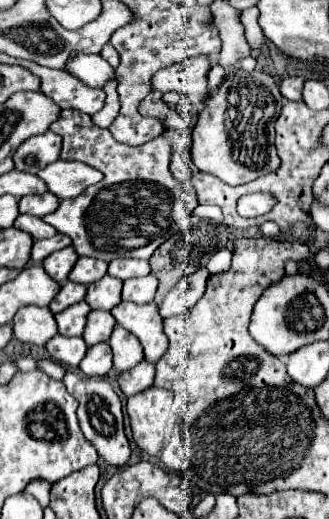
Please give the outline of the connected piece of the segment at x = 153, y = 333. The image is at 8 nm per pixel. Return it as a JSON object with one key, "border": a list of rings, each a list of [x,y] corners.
{"border":[[[121,301],[111,315],[117,319],[121,327],[131,331],[143,345],[144,358],[151,363],[157,363],[161,355],[167,351],[169,341],[163,333],[163,319],[159,315],[157,303],[125,303]]]}

